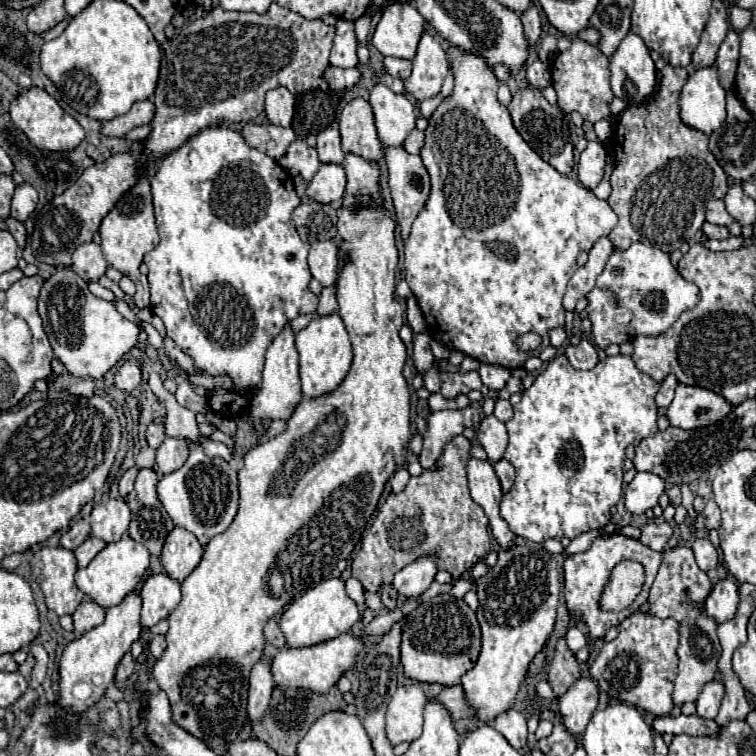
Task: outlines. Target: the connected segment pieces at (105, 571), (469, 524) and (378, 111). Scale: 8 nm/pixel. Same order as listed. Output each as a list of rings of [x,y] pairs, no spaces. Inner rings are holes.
[[[126,534],[118,542],[106,544],[86,568],[76,572],[76,586],[102,608],[110,608],[110,606],[120,604],[130,592],[138,588],[138,582],[142,580],[148,564],[150,564],[148,548],[140,542],[134,542]]]
[[[456,436],[440,456],[438,470],[424,470],[420,476],[410,478],[400,494],[388,494],[378,508],[374,524],[352,560],[352,576],[358,578],[368,592],[378,592],[380,584],[390,584],[398,570],[426,552],[434,552],[434,556],[438,556],[438,570],[450,572],[454,580],[490,552],[488,518],[484,510],[474,504],[466,482],[470,448],[472,442],[468,438]]]
[[[376,84],[370,92],[370,106],[376,116],[378,138],[384,146],[402,146],[406,136],[416,128],[416,104],[404,94],[394,94],[386,84]]]

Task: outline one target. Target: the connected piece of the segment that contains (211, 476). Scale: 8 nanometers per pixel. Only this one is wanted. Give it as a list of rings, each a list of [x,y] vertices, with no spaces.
[[[196,446],[180,470],[166,474],[158,482],[158,496],[174,524],[192,532],[206,546],[232,524],[238,512],[238,478],[226,460],[210,458],[202,446]]]

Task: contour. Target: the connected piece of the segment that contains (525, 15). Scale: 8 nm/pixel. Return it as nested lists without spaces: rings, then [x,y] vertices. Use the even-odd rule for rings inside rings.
[[[530,2],[530,6],[522,12],[522,24],[524,24],[524,32],[526,32],[526,38],[530,40],[530,46],[534,46],[540,38],[540,14],[538,14],[538,8],[534,2]]]

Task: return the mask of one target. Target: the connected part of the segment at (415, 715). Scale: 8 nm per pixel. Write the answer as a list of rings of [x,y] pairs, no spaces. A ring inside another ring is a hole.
[[[418,684],[400,686],[386,710],[386,736],[392,746],[414,742],[422,734],[422,712],[428,698]]]

